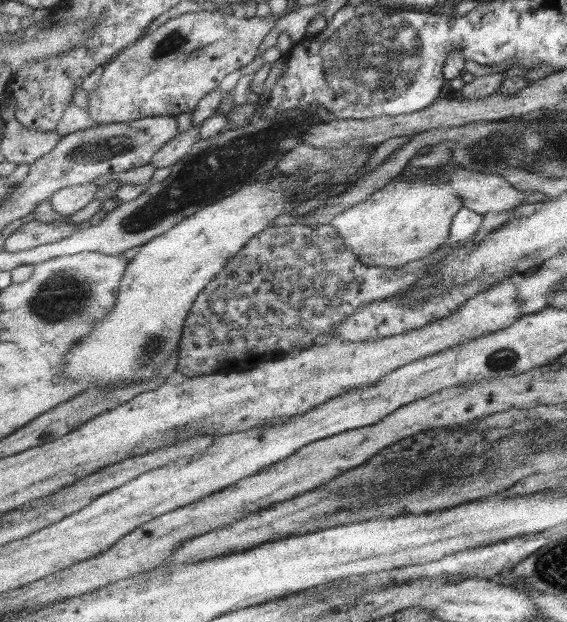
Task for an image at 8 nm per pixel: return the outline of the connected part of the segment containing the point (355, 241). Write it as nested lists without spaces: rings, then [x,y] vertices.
[[[426,173],[424,177],[418,179],[408,179],[401,174],[382,189],[369,195],[366,201],[336,215],[336,219],[331,224],[338,228],[348,248],[364,265],[398,268],[432,256],[450,239],[454,218],[464,207],[464,201],[454,193],[454,187],[450,187],[448,181],[438,181],[436,174],[438,173]]]

